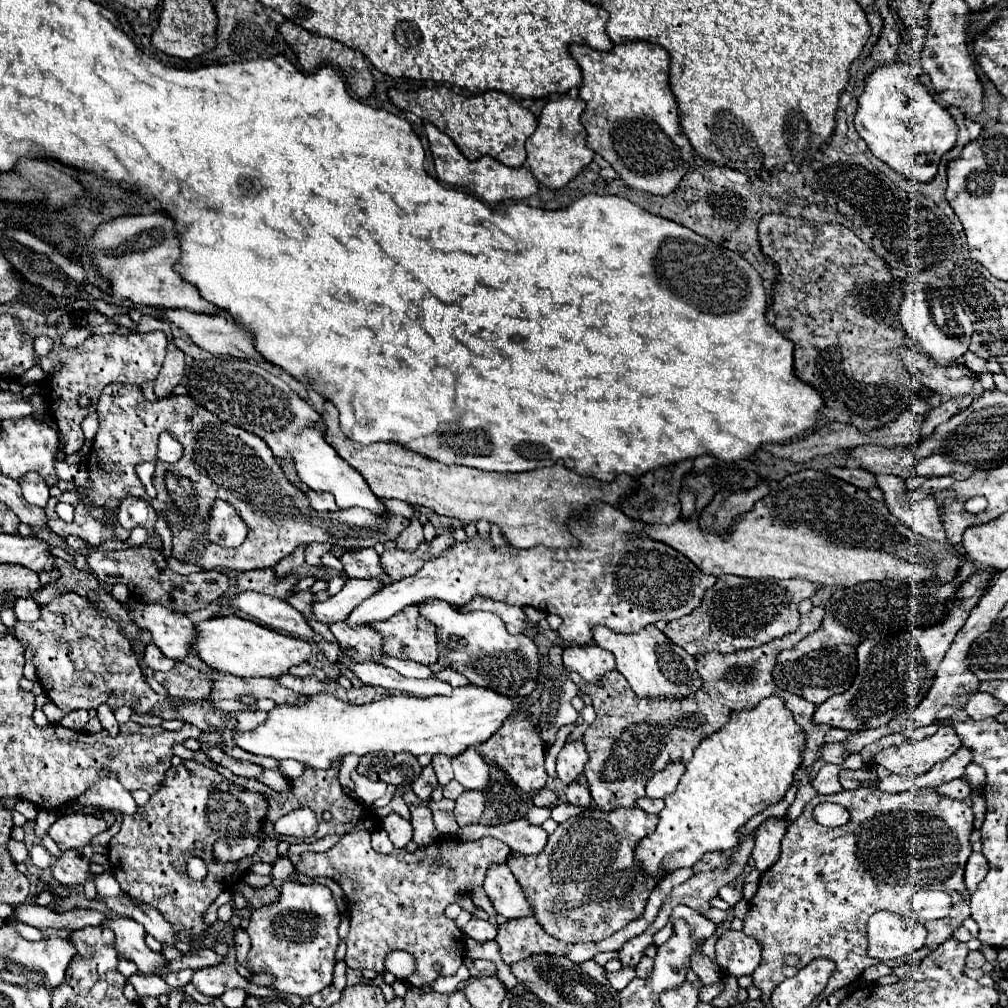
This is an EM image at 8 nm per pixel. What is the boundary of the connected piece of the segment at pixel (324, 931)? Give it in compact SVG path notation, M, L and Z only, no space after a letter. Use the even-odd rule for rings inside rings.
M286 879L276 903L252 911L248 935L252 949L248 953L248 969L254 973L270 973L274 977L272 989L278 999L290 995L312 997L332 983L334 951L338 947L340 913L328 887L316 883L300 883Z

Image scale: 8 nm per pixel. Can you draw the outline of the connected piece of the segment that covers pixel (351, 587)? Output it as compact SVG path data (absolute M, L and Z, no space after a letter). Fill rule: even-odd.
M376 577L370 579L346 579L346 585L340 593L330 597L324 603L314 603L314 617L322 623L344 621L364 599L378 593L382 581Z

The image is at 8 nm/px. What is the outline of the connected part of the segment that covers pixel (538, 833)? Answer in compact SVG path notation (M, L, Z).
M524 817L502 823L502 825L494 825L494 827L484 827L476 823L476 825L458 829L460 839L476 839L476 837L486 837L486 835L492 835L504 841L512 851L518 851L524 855L540 853L548 839L548 833L540 825L528 823Z

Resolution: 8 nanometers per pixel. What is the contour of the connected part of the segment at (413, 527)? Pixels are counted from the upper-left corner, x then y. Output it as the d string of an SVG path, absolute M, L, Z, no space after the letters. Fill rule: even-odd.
M412 517L408 529L406 529L404 533L400 533L400 537L396 539L396 547L398 547L400 551L414 551L414 549L418 549L418 545L420 545L422 541L424 541L422 523L420 523L416 517Z

